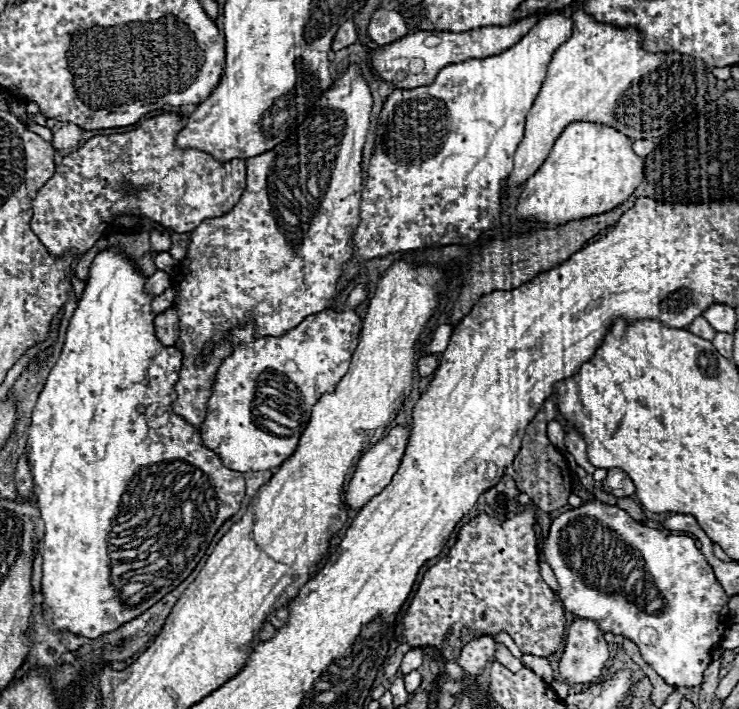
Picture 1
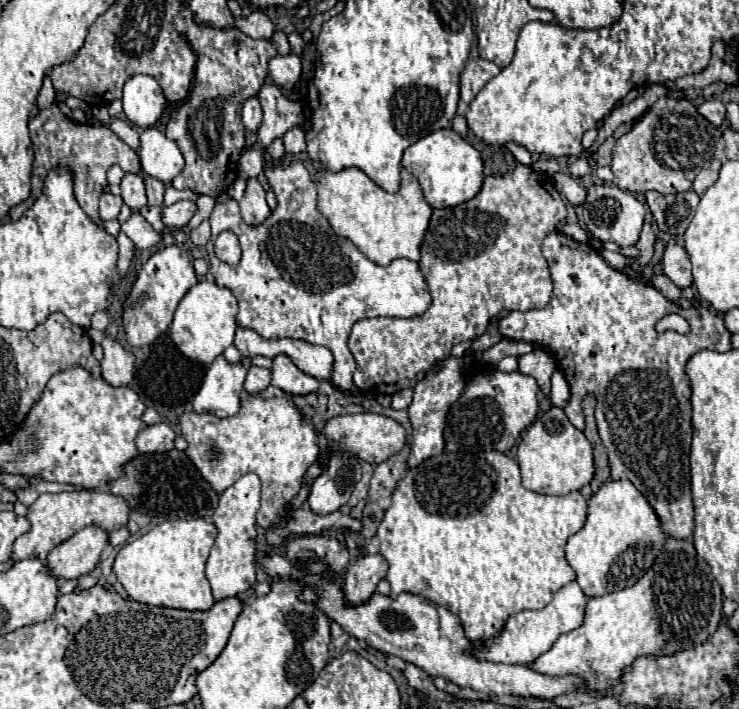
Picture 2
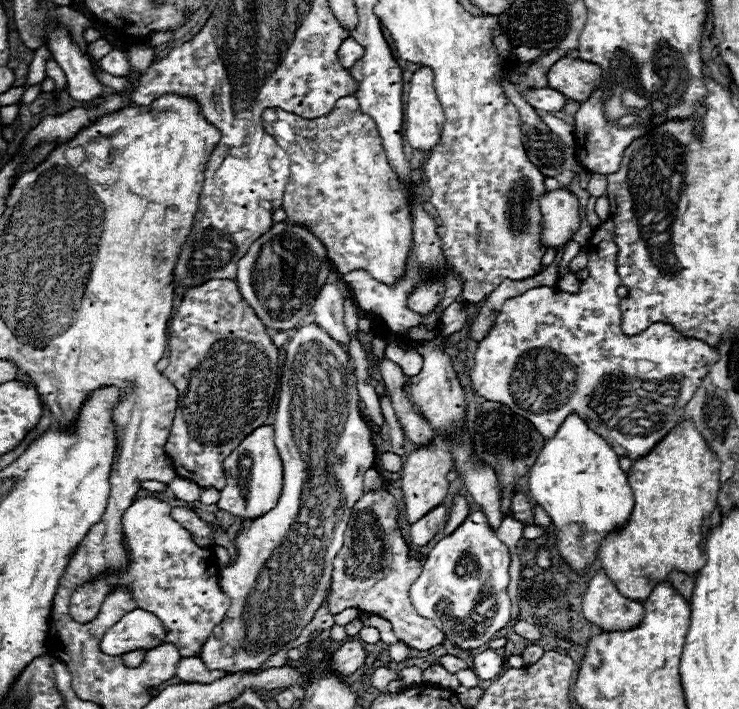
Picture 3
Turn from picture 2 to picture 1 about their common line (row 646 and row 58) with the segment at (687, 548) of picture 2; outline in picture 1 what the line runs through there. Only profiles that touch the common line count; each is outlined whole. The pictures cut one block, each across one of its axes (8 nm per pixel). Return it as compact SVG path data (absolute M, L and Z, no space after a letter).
M574 8L572 10L572 34L570 38L556 48L546 80L542 84L540 94L536 96L528 118L526 118L526 132L522 142L518 144L514 152L514 170L508 178L502 180L502 196L508 196L508 192L520 184L524 184L530 176L536 174L536 170L544 164L548 158L556 138L564 132L564 128L572 122L596 122L610 126L614 130L620 130L622 134L630 138L646 136L646 138L658 138L664 136L672 126L682 122L698 102L702 102L708 86L706 72L708 68L690 56L682 54L648 54L642 50L642 36L634 28L616 28L610 24L600 24L592 20L584 10Z

